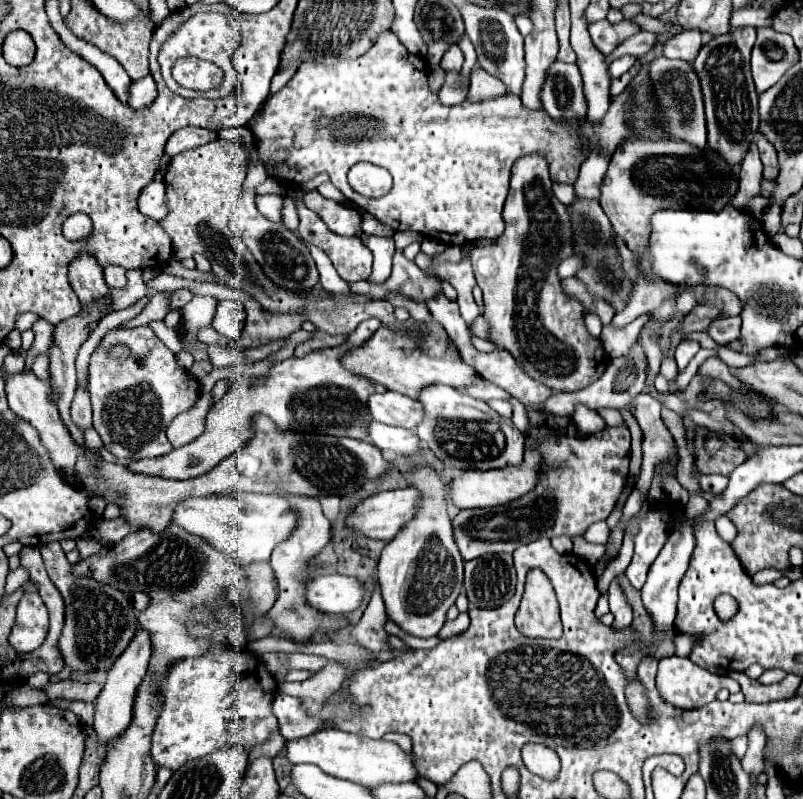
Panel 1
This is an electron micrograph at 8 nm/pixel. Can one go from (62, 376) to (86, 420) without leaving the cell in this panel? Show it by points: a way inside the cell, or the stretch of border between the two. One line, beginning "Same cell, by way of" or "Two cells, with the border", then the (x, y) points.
Two cells, with the border (79, 383), (77, 385), (76, 393), (71, 405), (71, 417), (73, 418), (74, 424), (76, 424), (78, 428), (81, 428), (84, 431)

